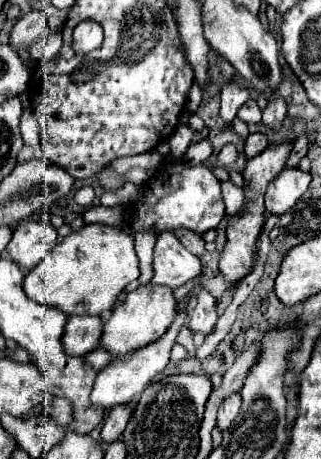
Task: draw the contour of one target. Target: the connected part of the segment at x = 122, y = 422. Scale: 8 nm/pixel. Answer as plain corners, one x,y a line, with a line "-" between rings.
137,399
133,403
129,403
129,405
125,405
125,407
115,407
113,411
107,413
107,419
105,419
103,427
101,427
101,439
105,443
113,443
113,441
117,441
121,437
135,403
137,403

